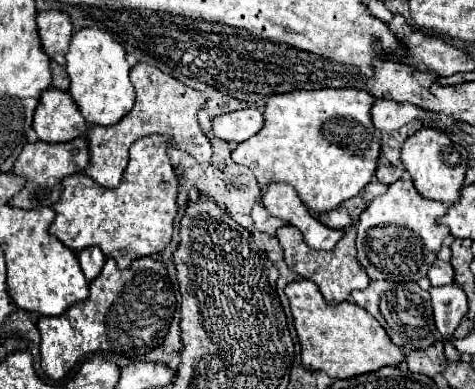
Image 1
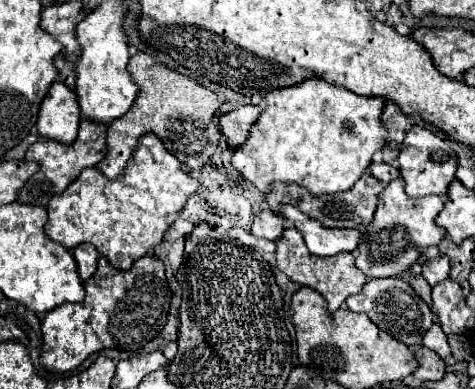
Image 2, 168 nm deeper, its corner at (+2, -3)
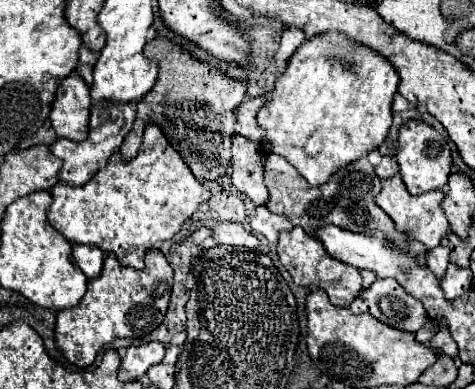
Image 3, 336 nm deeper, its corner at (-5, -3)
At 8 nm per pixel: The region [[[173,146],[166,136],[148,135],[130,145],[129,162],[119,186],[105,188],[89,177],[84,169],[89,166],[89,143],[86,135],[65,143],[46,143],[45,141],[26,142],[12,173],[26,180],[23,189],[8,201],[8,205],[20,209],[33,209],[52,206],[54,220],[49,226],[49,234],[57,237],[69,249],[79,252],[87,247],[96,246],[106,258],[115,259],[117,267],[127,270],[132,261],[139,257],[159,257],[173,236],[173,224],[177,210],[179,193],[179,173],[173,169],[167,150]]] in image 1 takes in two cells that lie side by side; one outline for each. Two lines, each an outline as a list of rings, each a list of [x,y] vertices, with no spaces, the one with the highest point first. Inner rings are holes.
[[[86,135],[65,143],[46,143],[45,141],[26,142],[22,147],[12,173],[26,180],[23,189],[8,201],[8,205],[20,209],[50,207],[59,201],[63,193],[62,182],[68,175],[82,173],[89,166],[89,143]]]
[[[148,135],[130,145],[129,162],[119,186],[105,188],[95,182],[85,172],[68,175],[64,178],[63,193],[57,203],[52,205],[54,220],[49,226],[49,234],[57,237],[69,249],[79,252],[87,247],[96,246],[103,251],[106,258],[115,259],[117,267],[127,270],[132,261],[139,257],[159,257],[168,246],[173,236],[173,224],[177,210],[179,193],[179,173],[173,169],[167,150],[173,146],[166,136]]]

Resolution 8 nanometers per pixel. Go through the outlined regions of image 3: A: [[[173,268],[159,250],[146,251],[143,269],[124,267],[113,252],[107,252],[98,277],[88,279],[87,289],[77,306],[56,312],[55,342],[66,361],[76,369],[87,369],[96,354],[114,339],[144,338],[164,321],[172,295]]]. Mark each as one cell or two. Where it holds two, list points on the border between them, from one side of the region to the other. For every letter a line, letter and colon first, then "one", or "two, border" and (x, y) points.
A: one

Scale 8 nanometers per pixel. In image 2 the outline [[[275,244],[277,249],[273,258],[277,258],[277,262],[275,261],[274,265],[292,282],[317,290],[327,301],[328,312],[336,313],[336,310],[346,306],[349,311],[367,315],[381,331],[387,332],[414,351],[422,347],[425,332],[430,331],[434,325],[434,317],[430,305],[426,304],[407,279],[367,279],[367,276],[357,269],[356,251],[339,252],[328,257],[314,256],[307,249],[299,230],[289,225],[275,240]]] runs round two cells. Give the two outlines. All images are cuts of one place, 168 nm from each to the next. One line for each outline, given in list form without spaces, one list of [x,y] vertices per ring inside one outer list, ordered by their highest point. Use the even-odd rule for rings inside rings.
[[[289,225],[283,234],[275,240],[275,244],[277,249],[273,258],[277,258],[277,262],[275,261],[274,265],[283,271],[292,282],[296,282],[301,287],[308,286],[317,290],[327,301],[328,312],[336,313],[336,310],[345,306],[348,296],[358,294],[364,284],[368,282],[367,276],[357,269],[356,251],[339,252],[339,254],[328,257],[314,256],[307,249],[299,230]]]
[[[402,277],[368,279],[358,294],[348,296],[345,306],[349,311],[367,315],[381,331],[393,336],[416,351],[422,347],[425,332],[434,325],[430,305],[427,305],[412,283]]]

